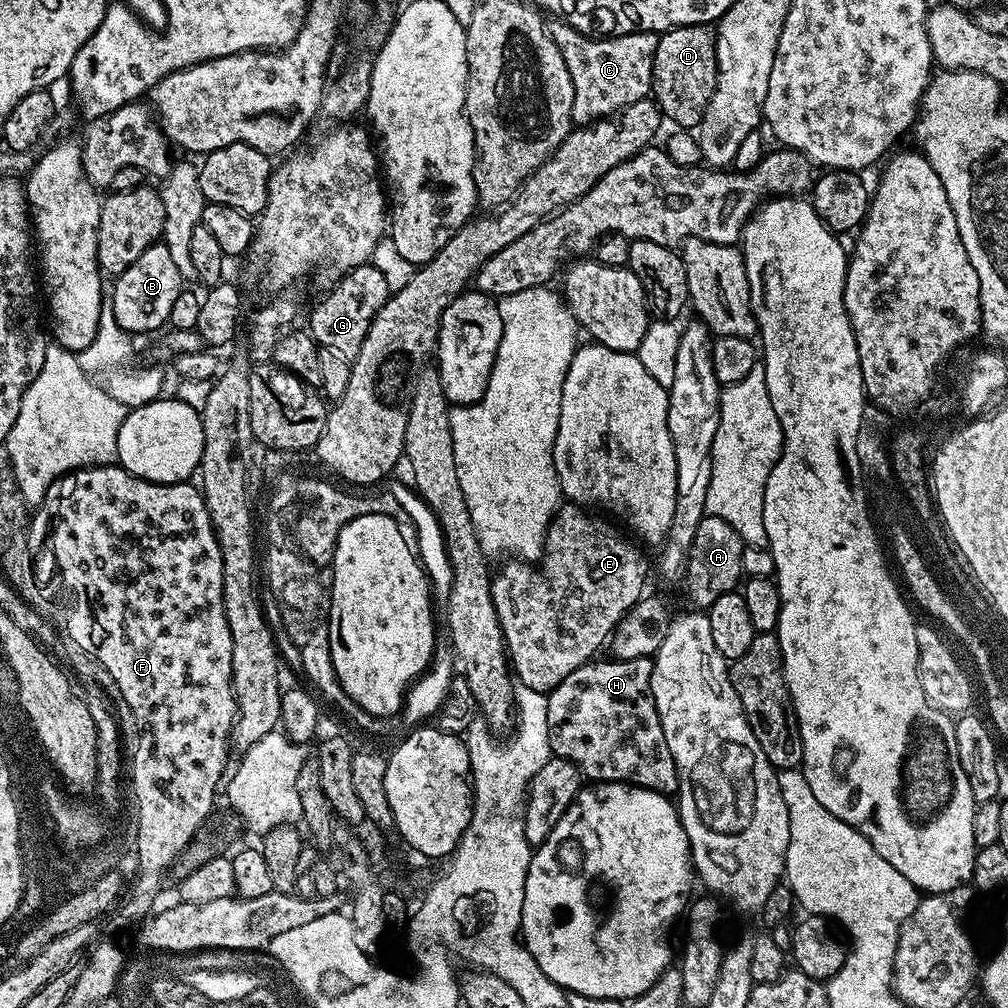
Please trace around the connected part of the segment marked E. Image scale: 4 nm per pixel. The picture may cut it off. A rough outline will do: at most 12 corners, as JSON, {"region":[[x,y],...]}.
{"region":[[568,502],[544,576],[508,562],[492,601],[511,671],[545,694],[645,595],[644,560]]}

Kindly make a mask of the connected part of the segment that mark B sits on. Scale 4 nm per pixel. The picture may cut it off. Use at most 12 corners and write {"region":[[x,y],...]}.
{"region":[[151,244],[110,288],[129,334],[168,324],[182,281],[170,250]]}

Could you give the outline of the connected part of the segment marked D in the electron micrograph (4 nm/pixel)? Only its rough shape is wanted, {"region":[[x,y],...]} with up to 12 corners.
{"region":[[707,24],[659,33],[656,107],[680,130],[704,116],[716,85]]}

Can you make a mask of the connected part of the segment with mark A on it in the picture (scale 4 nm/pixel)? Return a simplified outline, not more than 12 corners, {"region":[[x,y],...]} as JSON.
{"region":[[705,515],[682,585],[706,610],[741,587],[746,545],[734,526]]}

